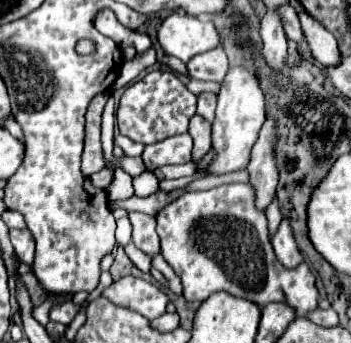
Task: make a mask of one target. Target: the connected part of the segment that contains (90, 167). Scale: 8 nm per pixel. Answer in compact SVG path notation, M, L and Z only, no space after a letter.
M107 93L97 95L87 109L87 137L85 151L82 153L81 171L86 177L101 171L105 167L103 149L101 149L101 113L107 103Z

